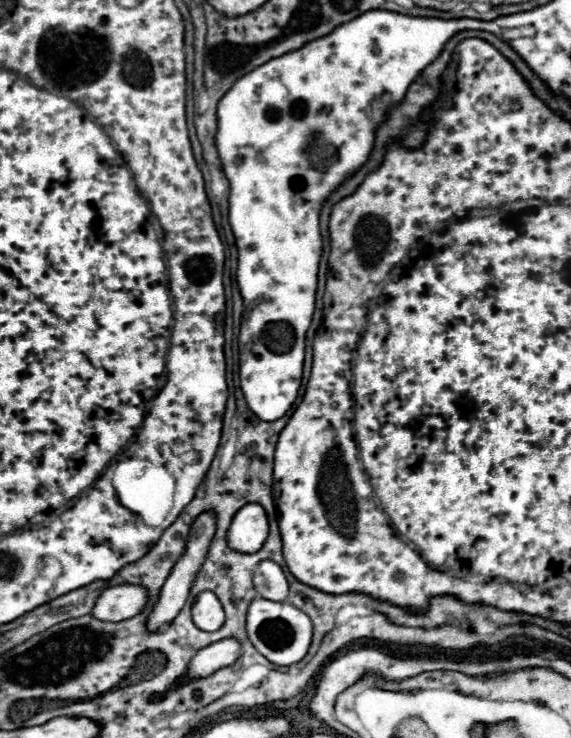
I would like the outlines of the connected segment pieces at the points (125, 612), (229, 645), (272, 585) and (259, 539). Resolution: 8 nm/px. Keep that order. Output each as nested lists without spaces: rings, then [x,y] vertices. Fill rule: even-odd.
[[[135,584],[111,586],[99,594],[91,610],[91,616],[103,622],[121,622],[139,614],[145,602],[147,596],[145,596],[145,588],[141,586]]]
[[[219,640],[213,642],[205,648],[201,648],[191,660],[189,666],[185,670],[185,674],[175,682],[175,686],[187,684],[191,680],[199,680],[199,678],[207,678],[213,672],[217,672],[223,666],[233,664],[241,654],[241,644],[237,644],[237,640]]]
[[[263,560],[257,564],[255,574],[253,574],[253,584],[255,590],[273,602],[283,602],[289,594],[289,584],[285,580],[285,574],[279,564],[273,560]]]
[[[245,504],[231,520],[227,530],[227,546],[231,550],[253,554],[257,552],[269,534],[265,510],[259,504]]]

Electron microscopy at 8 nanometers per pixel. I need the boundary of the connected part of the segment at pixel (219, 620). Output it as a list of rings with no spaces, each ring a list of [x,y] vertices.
[[[211,590],[199,592],[199,594],[195,596],[191,614],[193,614],[195,626],[201,628],[201,630],[205,630],[205,632],[215,632],[215,630],[219,630],[221,624],[225,622],[223,606],[221,606],[219,598],[217,598]]]

